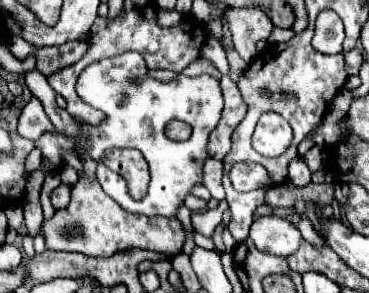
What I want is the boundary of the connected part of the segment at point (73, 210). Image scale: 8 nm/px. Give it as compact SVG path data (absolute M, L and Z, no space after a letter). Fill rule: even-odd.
M79 150L79 160L83 164L83 174L73 186L71 202L67 208L55 210L49 220L43 220L41 232L45 236L45 246L49 250L81 252L85 256L111 256L119 250L139 248L159 254L179 254L185 230L177 218L147 218L139 214L127 214L113 198L109 198L95 176L95 162L85 150Z

